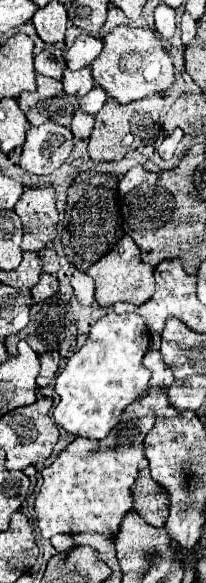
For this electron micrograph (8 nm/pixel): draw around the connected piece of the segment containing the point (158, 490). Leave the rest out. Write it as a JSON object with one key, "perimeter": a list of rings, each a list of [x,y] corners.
{"perimeter":[[[142,468],[140,476],[132,486],[134,506],[132,510],[138,512],[146,524],[150,526],[164,526],[168,516],[170,498],[168,492],[150,476],[150,468]]]}

